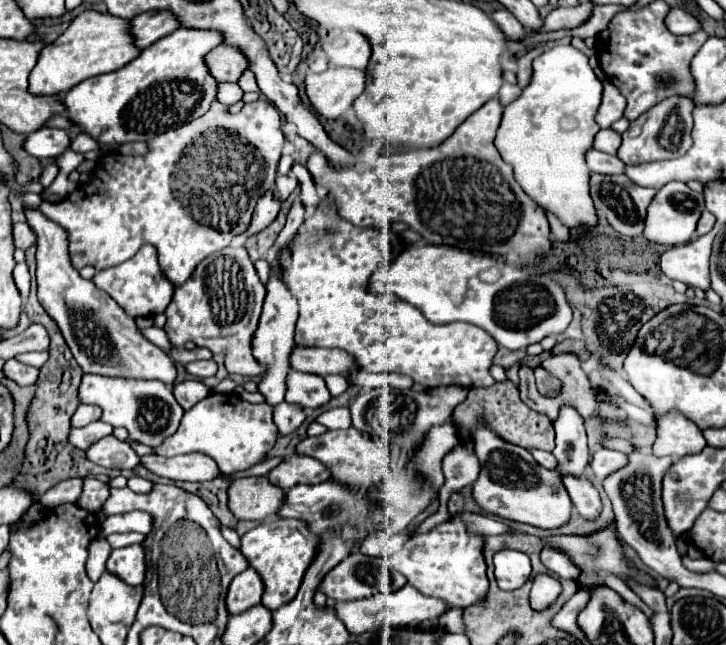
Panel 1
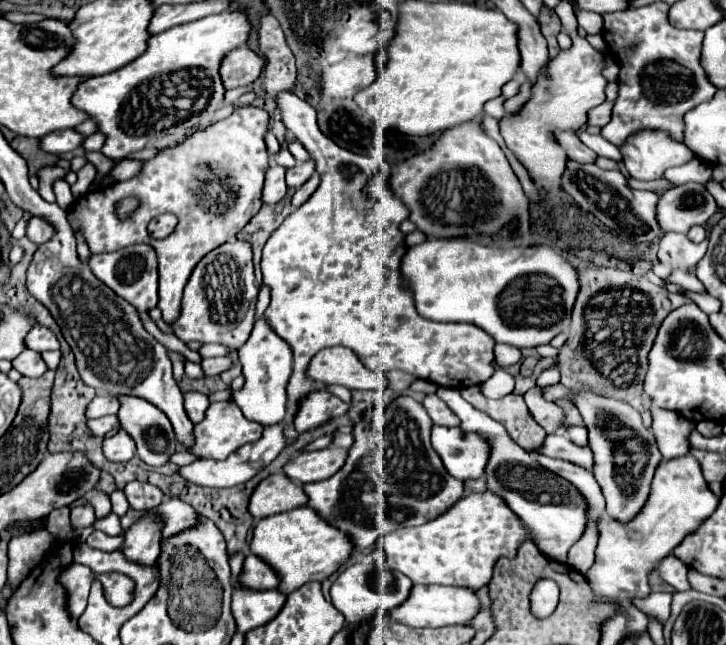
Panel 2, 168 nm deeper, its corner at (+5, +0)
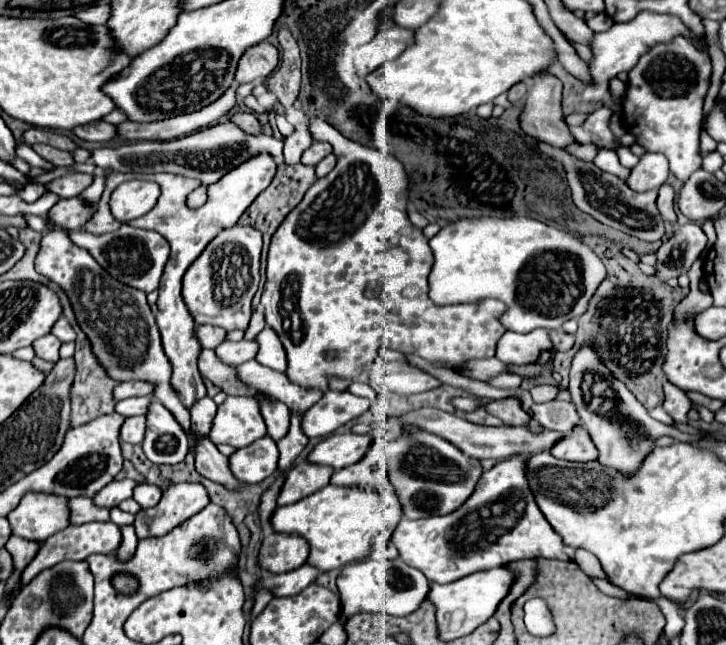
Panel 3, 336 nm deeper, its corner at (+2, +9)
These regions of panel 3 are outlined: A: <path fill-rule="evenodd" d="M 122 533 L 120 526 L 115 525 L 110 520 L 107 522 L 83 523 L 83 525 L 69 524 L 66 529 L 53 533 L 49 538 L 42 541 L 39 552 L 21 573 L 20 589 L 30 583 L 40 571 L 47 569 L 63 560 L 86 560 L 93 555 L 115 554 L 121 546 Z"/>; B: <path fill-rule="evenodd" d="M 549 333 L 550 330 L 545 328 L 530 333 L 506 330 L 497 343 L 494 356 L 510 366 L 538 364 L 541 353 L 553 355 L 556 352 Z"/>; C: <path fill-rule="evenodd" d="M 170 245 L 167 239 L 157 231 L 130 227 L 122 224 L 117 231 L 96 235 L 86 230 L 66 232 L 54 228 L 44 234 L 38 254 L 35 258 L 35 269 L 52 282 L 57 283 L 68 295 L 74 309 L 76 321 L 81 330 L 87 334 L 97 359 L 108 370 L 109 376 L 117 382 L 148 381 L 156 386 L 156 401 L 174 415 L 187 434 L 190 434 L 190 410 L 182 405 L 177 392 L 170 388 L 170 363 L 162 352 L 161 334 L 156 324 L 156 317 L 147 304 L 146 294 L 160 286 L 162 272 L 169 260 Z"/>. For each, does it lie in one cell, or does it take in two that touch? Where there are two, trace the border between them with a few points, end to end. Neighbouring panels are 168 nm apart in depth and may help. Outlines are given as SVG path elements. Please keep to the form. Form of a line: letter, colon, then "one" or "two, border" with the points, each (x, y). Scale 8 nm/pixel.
A: one
B: one
C: two, border (68, 232), (68, 237), (84, 248), (114, 278), (146, 293)

